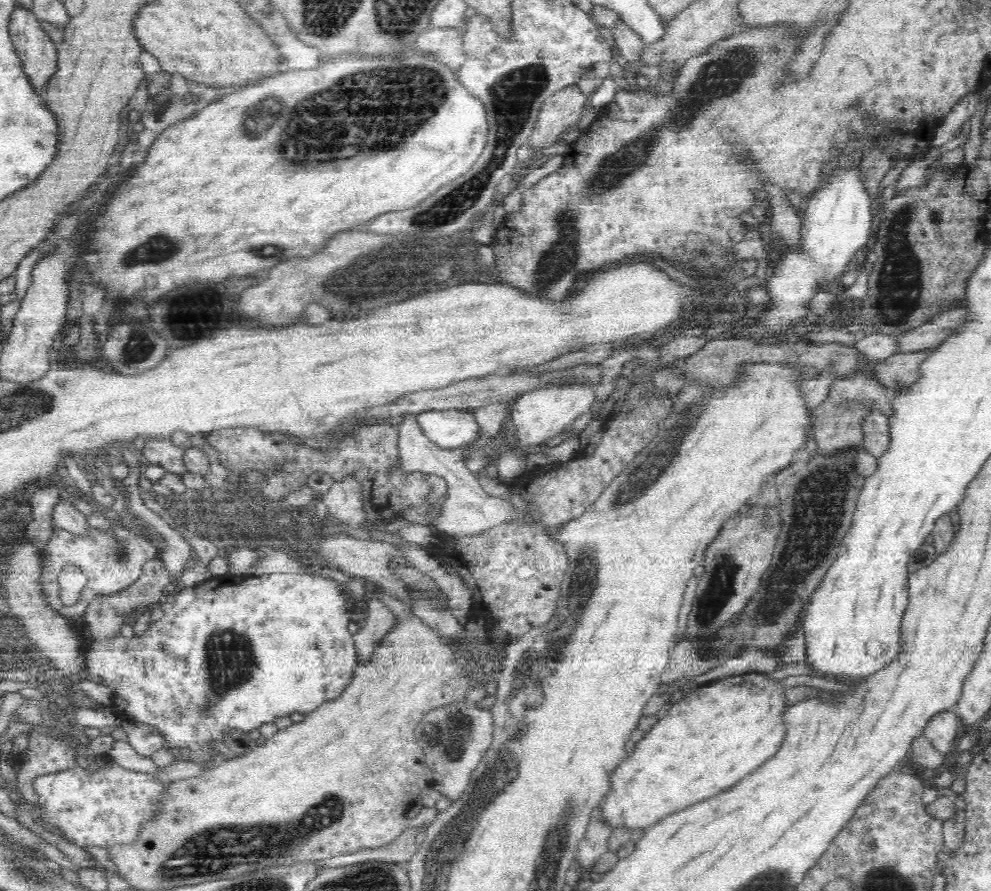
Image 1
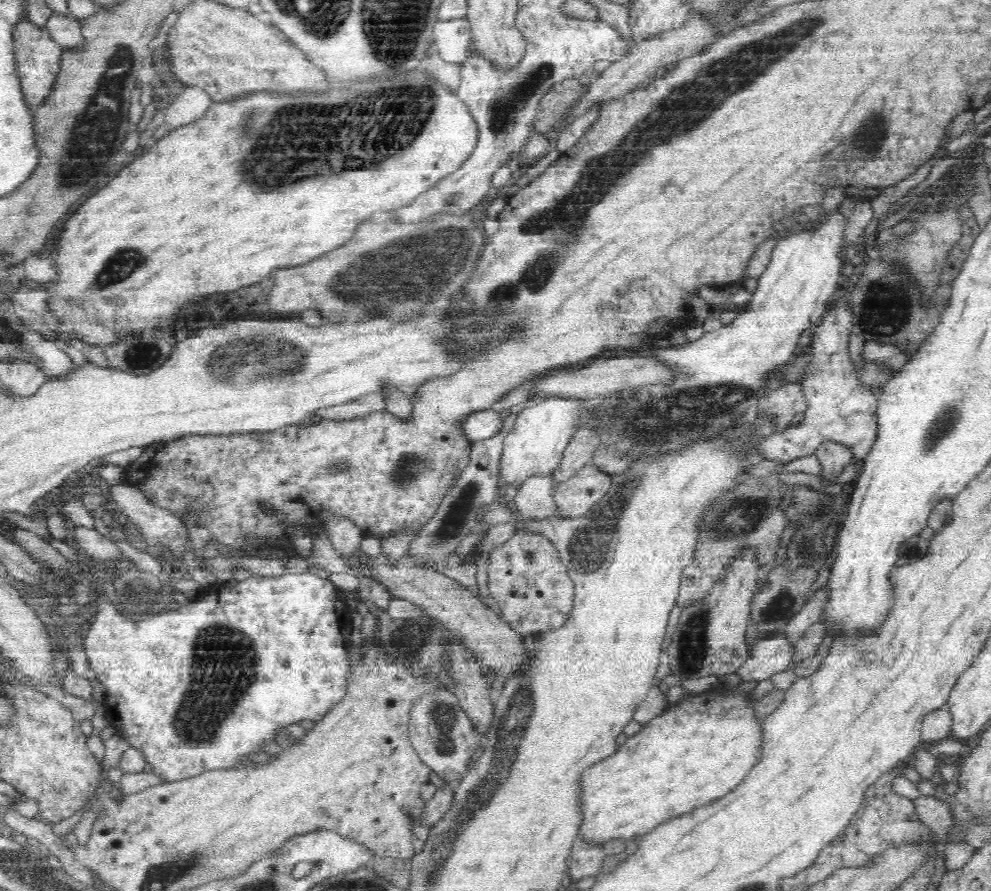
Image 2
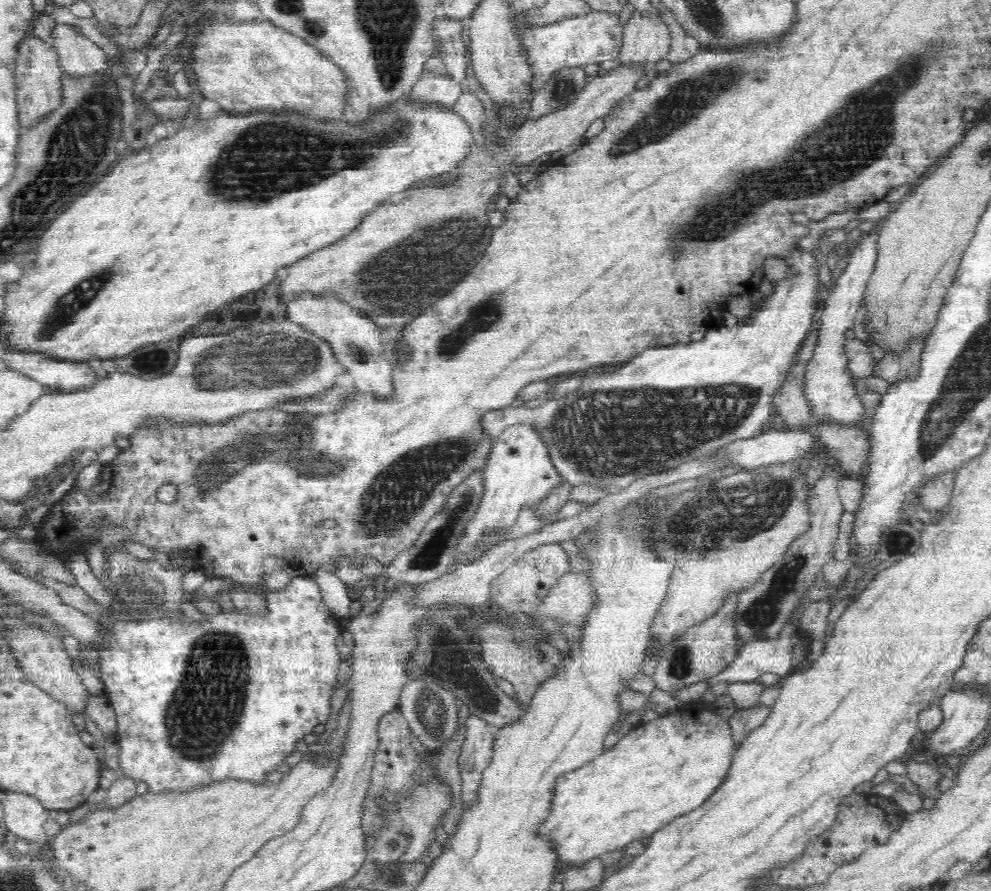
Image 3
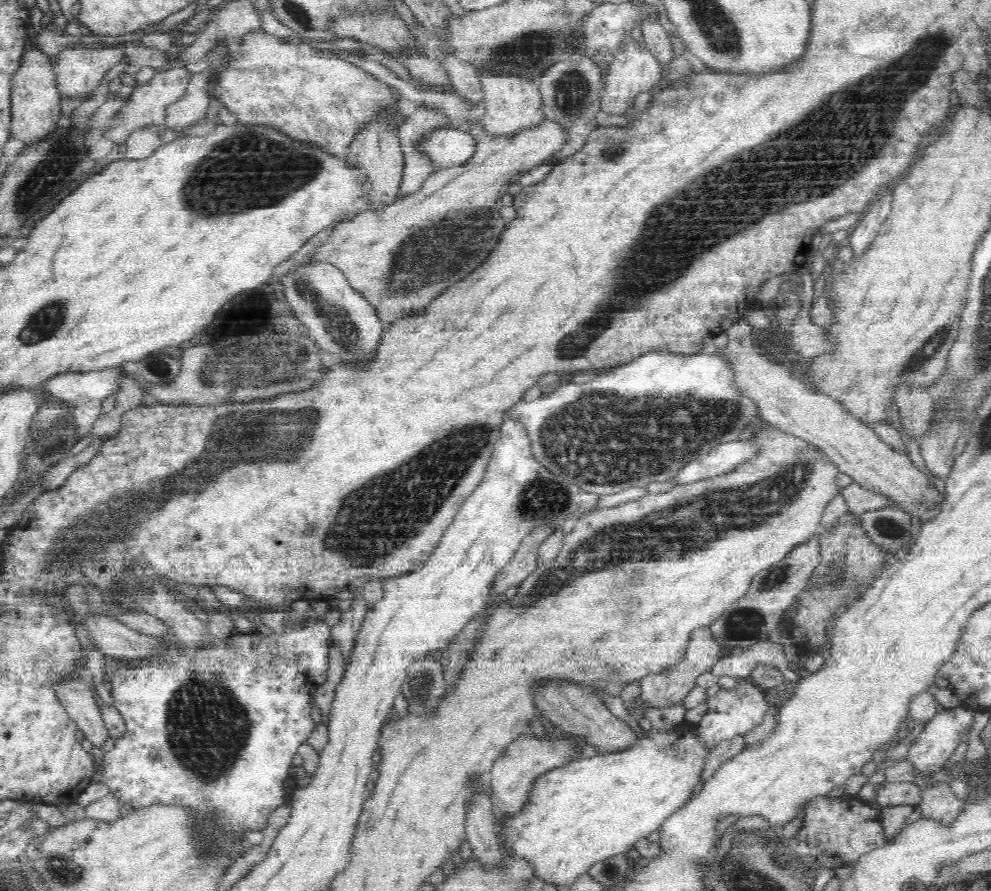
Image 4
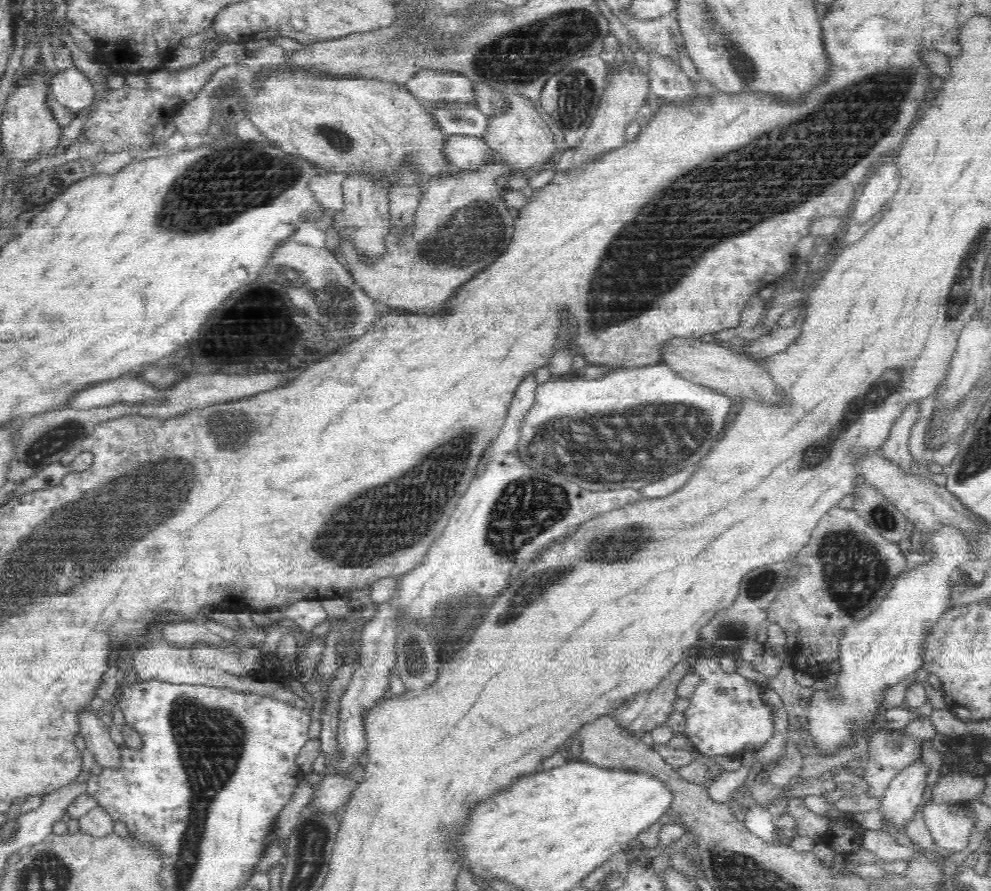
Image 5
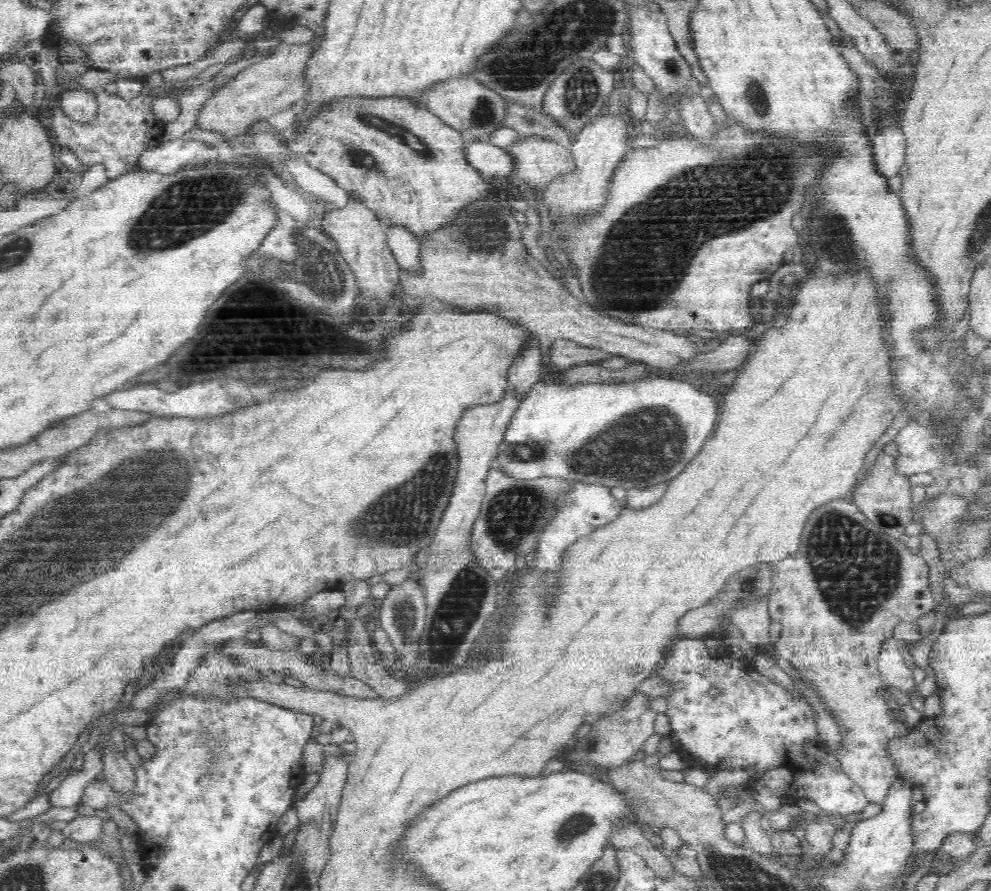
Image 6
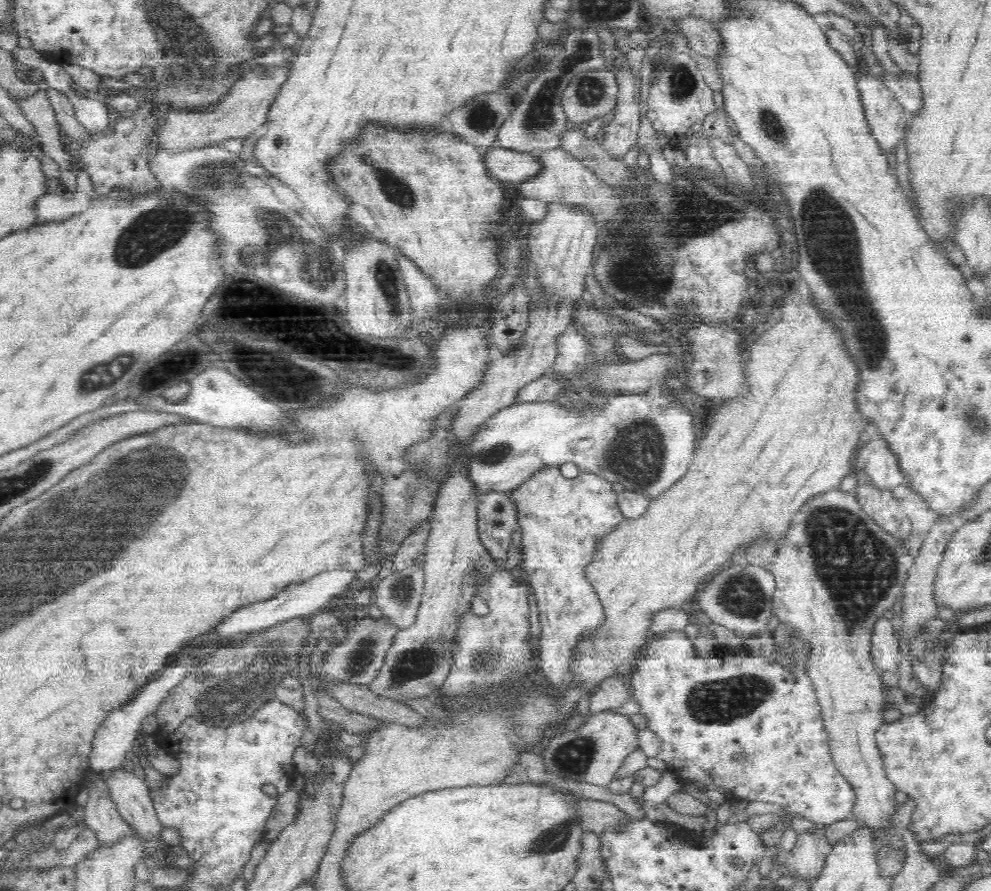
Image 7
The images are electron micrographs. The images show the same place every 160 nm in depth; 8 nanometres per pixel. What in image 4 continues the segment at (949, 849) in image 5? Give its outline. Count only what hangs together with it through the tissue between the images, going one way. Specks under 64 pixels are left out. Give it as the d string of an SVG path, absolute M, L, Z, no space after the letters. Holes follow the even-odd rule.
M943 783L931 784L926 791L922 791L919 802L922 819L928 819L949 829L967 807L964 800L958 799L950 785Z

